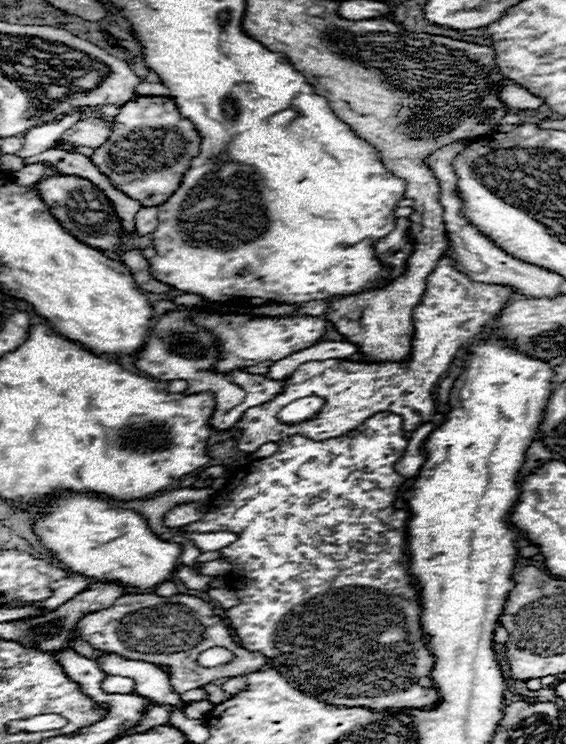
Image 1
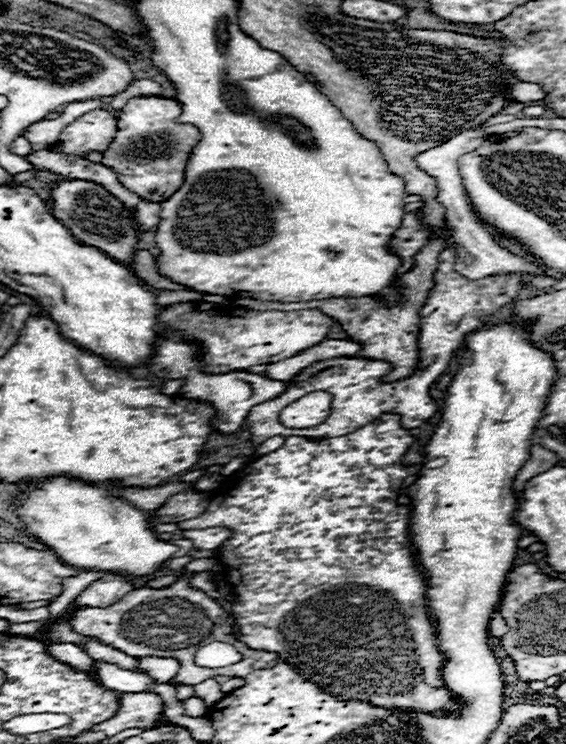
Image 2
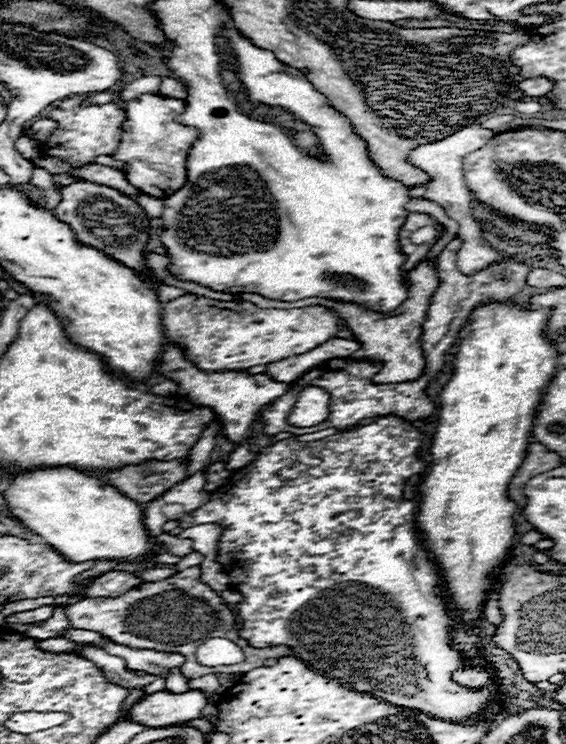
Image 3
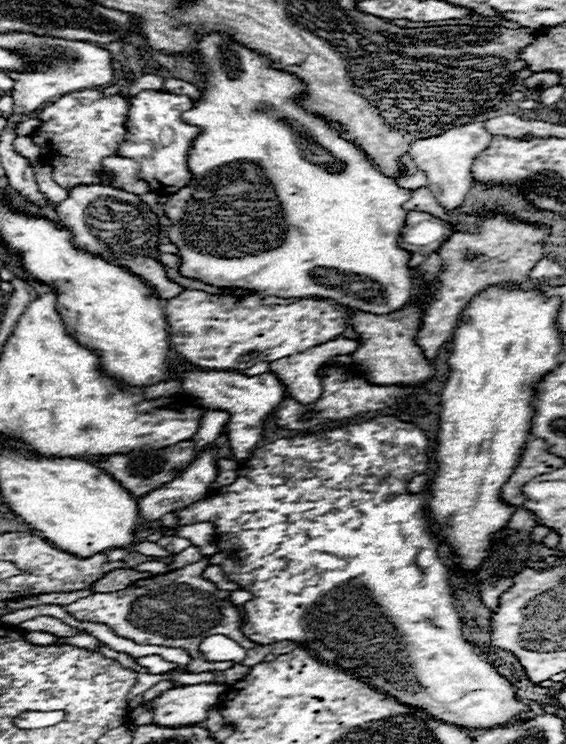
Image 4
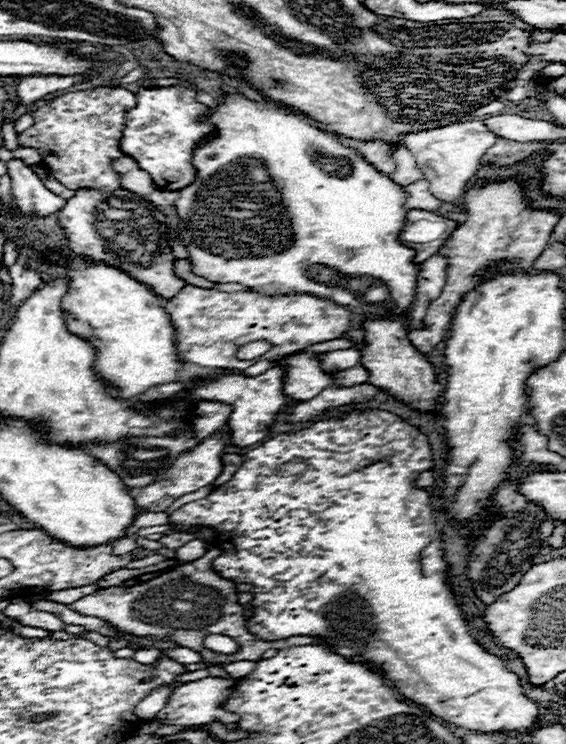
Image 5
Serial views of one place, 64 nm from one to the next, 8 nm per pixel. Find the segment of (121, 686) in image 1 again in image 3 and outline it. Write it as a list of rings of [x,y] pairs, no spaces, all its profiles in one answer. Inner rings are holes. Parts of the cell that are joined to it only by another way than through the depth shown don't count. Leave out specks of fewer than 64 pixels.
[[[78,644],[82,654],[92,660],[106,676],[107,680],[112,684],[118,684],[126,690],[134,690],[134,688],[148,688],[156,678],[154,676],[136,676],[134,672],[126,670],[126,662],[118,656],[110,656],[104,650],[94,650],[94,648],[84,648],[82,644]]]

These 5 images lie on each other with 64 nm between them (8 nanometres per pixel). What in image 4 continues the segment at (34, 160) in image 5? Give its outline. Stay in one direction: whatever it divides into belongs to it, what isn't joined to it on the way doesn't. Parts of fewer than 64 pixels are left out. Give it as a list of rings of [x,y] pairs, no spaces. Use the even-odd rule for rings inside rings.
[[[18,136],[14,142],[14,148],[20,156],[28,158],[30,162],[38,162],[40,160],[40,148],[36,144],[32,144],[32,138],[28,136]]]

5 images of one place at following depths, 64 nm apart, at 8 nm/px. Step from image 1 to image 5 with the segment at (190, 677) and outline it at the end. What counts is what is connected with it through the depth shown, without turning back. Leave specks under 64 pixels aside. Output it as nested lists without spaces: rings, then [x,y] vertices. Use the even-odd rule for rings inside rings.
[[[214,546],[202,558],[198,558],[190,564],[168,568],[144,584],[136,584],[136,586],[128,586],[128,588],[112,586],[108,590],[96,590],[94,594],[72,602],[68,608],[82,616],[94,616],[94,618],[106,620],[124,634],[150,638],[150,640],[176,642],[178,646],[198,652],[202,656],[200,664],[210,664],[210,666],[224,666],[224,664],[230,664],[236,660],[258,662],[258,660],[262,660],[262,654],[270,648],[284,650],[290,646],[312,644],[316,640],[316,638],[308,638],[308,636],[292,636],[286,640],[264,642],[264,640],[258,640],[256,636],[248,634],[248,630],[244,626],[244,622],[246,622],[244,606],[238,604],[238,590],[234,588],[234,582],[224,580],[218,572],[212,570],[212,562],[220,554],[222,554],[222,550]],[[210,634],[230,636],[232,640],[236,640],[240,644],[240,652],[232,654],[232,656],[212,654],[202,644],[204,638]]]

